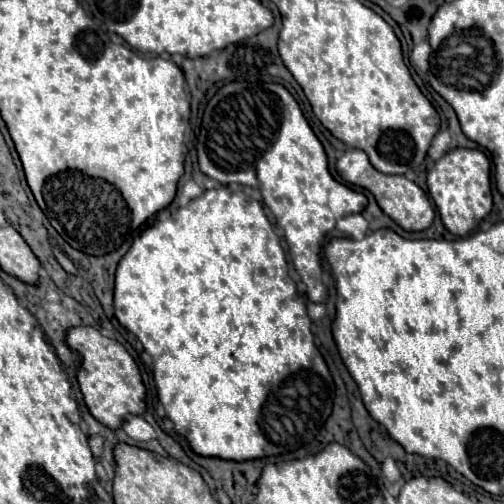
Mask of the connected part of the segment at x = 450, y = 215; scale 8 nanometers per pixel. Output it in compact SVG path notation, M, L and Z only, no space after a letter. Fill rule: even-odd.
M452 149L438 159L426 179L428 193L444 227L458 237L468 235L492 211L490 161L480 149Z

